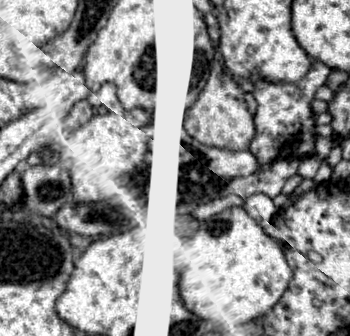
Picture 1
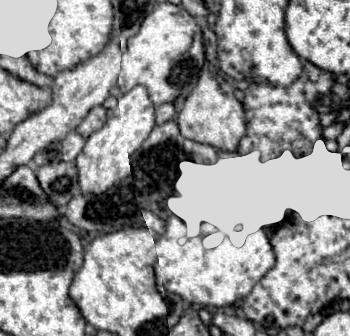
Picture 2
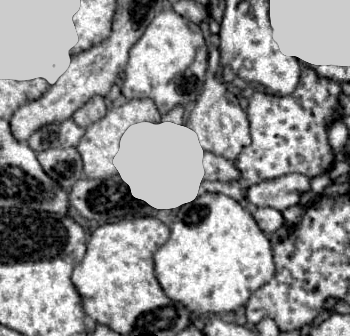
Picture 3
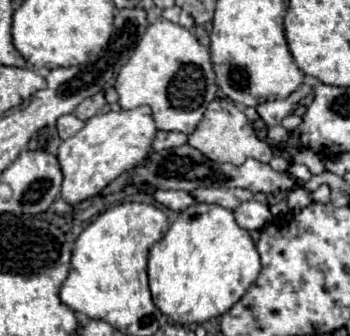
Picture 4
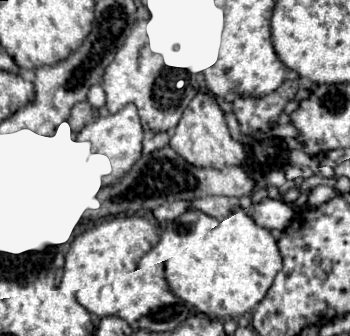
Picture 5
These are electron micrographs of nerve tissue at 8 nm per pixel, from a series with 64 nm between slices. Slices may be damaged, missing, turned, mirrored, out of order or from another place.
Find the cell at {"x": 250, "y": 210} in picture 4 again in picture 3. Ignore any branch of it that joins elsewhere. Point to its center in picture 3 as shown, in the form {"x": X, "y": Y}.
{"x": 269, "y": 220}

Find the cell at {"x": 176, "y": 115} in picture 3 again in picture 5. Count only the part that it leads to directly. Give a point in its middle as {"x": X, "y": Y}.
{"x": 153, "y": 141}

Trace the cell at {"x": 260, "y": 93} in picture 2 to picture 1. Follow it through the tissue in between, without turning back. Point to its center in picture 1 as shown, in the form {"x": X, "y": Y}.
{"x": 284, "y": 131}

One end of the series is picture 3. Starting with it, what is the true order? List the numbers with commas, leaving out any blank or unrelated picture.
3, 2, 1, 5, 4

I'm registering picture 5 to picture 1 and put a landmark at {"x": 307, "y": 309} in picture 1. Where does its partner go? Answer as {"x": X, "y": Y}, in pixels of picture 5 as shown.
{"x": 290, "y": 300}

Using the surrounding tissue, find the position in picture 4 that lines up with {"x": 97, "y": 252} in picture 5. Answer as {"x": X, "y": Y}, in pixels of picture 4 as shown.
{"x": 108, "y": 243}

